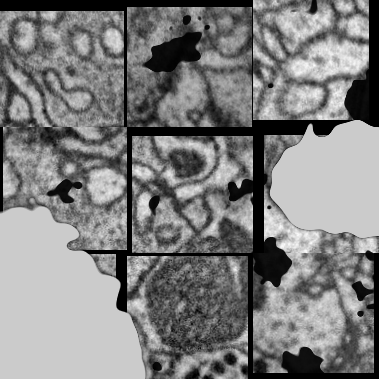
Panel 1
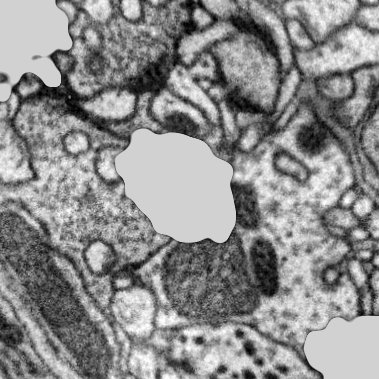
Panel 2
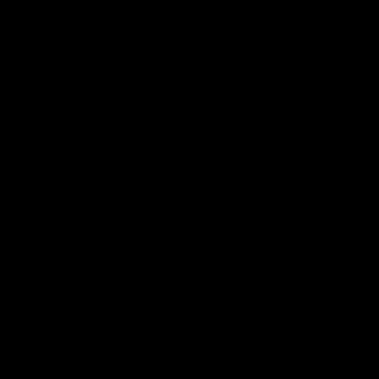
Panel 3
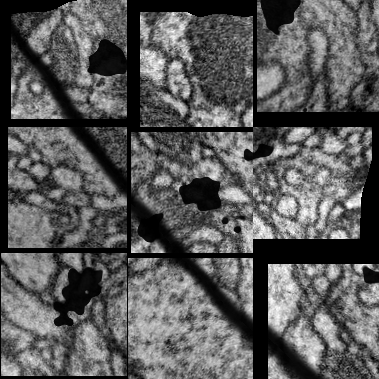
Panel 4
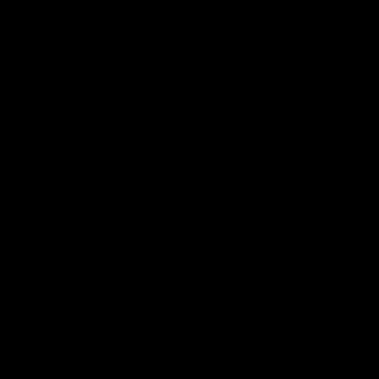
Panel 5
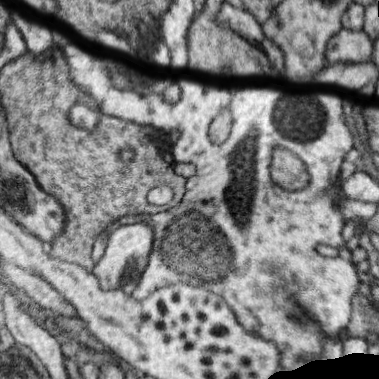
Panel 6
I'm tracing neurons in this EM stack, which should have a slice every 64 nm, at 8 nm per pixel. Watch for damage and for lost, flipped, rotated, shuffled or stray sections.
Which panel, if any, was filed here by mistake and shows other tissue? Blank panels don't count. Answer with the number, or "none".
4

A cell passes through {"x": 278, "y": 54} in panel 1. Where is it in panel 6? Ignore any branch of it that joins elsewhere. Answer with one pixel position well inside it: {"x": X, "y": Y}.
{"x": 273, "y": 53}

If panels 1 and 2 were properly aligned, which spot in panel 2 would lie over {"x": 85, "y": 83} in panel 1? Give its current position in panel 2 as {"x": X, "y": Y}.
{"x": 102, "y": 47}

